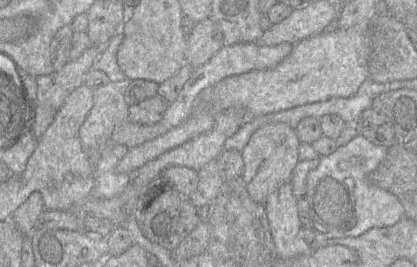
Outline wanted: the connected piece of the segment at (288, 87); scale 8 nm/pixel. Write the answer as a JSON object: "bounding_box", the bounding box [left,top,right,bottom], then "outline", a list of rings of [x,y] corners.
{"bounding_box":[117,23,370,173],"outline":[[[370,23],[347,29],[324,31],[297,42],[293,45],[290,54],[274,68],[230,76],[204,89],[199,95],[197,110],[184,123],[150,141],[128,148],[117,165],[117,171],[133,173],[163,153],[210,131],[215,124],[215,114],[228,108],[243,108],[251,120],[254,117],[326,101],[330,98],[352,97],[361,84],[369,78],[370,52]]]}

